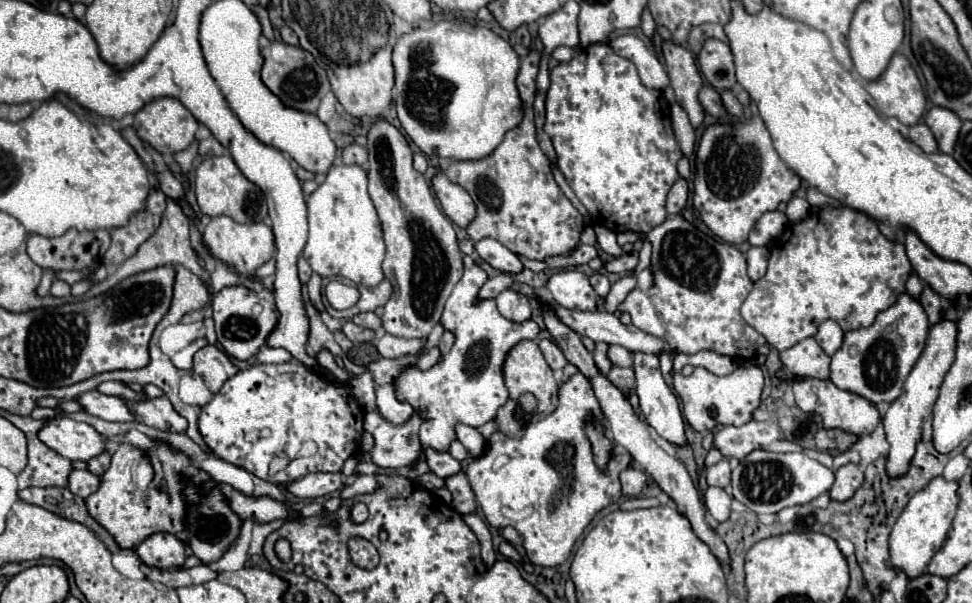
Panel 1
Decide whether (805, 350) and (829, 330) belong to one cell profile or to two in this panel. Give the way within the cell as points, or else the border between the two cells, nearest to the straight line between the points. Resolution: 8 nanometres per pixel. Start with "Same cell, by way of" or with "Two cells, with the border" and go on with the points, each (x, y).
Two cells, with the border (814, 338), (816, 340), (816, 343), (818, 343), (818, 345), (820, 345), (820, 347), (822, 347), (822, 349), (828, 355), (831, 356)

